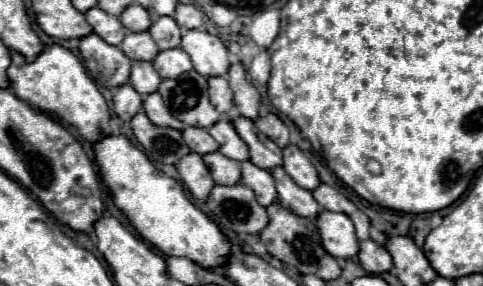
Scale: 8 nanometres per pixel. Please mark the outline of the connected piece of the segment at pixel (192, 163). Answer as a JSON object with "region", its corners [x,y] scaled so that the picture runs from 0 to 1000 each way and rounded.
{"region":[[[393,531],[385,552],[377,552],[377,566],[364,573],[364,587],[377,615],[377,636],[398,671],[398,685],[410,699],[427,699],[435,664],[443,657],[443,629],[439,629],[427,573],[418,566],[418,545]]]}

